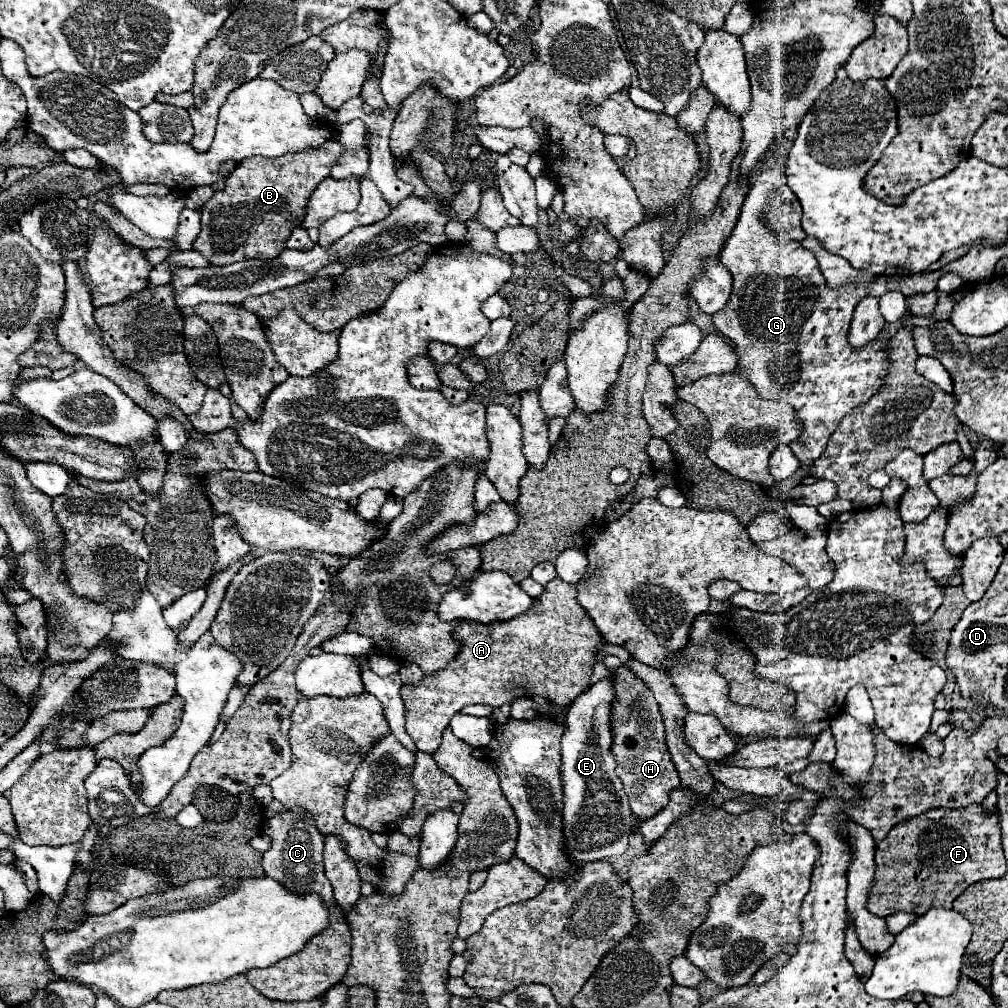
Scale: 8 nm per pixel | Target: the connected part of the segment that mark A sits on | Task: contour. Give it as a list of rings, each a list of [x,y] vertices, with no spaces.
[[[557,578],[545,586],[543,596],[535,598],[527,612],[511,620],[499,620],[491,624],[463,620],[459,628],[453,628],[453,634],[455,640],[461,644],[461,650],[451,660],[451,664],[433,674],[423,674],[423,680],[417,686],[403,684],[399,692],[405,704],[405,732],[411,736],[417,750],[425,754],[433,754],[439,748],[441,734],[449,726],[451,716],[469,704],[489,704],[497,708],[507,702],[513,702],[515,698],[543,696],[549,702],[567,708],[589,686],[589,678],[595,664],[595,648],[603,642],[599,630],[595,628],[595,624],[591,624],[587,612],[579,608],[579,602],[575,598],[575,586]]]

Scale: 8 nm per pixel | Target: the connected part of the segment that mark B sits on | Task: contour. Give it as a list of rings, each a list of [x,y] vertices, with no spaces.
[[[327,140],[319,148],[301,150],[301,152],[289,152],[279,158],[259,158],[251,156],[247,160],[241,160],[235,170],[227,176],[225,188],[217,190],[209,202],[203,204],[201,212],[201,232],[197,240],[193,242],[193,250],[201,252],[207,260],[211,260],[213,266],[227,266],[239,260],[271,260],[277,258],[285,250],[287,236],[291,236],[293,228],[299,226],[301,218],[305,216],[307,202],[317,188],[317,184],[329,176],[333,162],[341,156],[343,146],[335,140]]]

